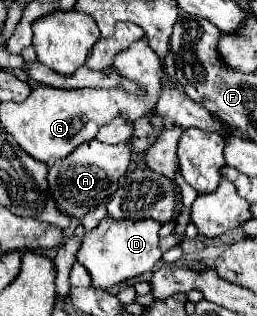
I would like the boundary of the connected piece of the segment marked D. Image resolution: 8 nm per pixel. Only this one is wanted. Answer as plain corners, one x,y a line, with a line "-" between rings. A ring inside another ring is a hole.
103,218
95,230
83,236
83,244
77,252
77,262
89,270
95,288
101,288
101,290
113,288
123,280
129,280
153,270
155,262
161,260
161,250
157,246
159,228
161,224
157,224
155,220
129,222
129,220

